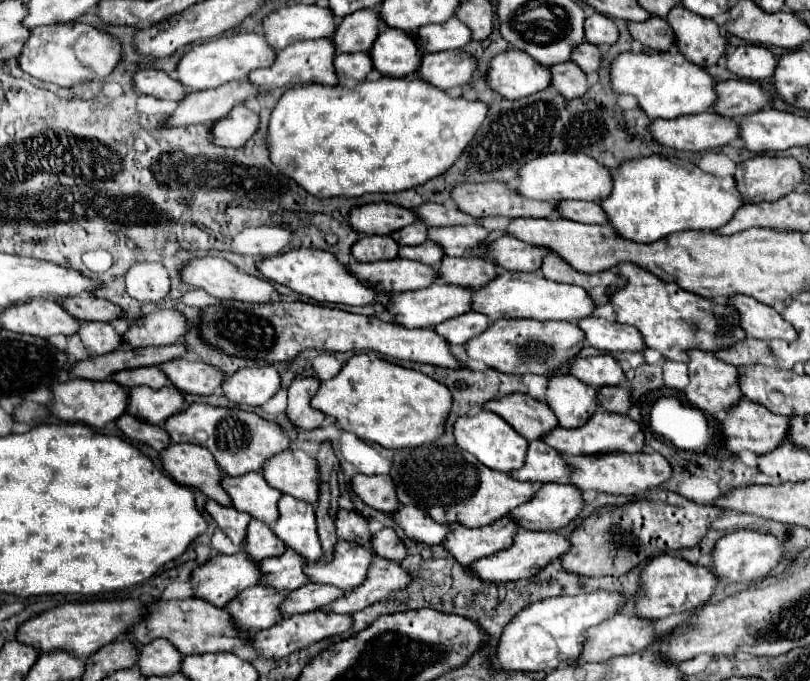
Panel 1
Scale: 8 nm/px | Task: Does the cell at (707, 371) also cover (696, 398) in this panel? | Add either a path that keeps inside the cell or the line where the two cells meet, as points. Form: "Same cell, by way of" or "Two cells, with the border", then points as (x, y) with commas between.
Same cell, by way of (691, 393)

